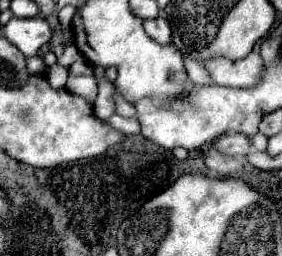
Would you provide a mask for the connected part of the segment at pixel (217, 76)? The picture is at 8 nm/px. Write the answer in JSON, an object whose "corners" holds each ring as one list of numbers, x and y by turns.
{"corners":[[251,52,247,58,241,58,235,62,227,58,215,58,203,64,219,86,249,88,259,84,263,78,263,60,257,52]]}

